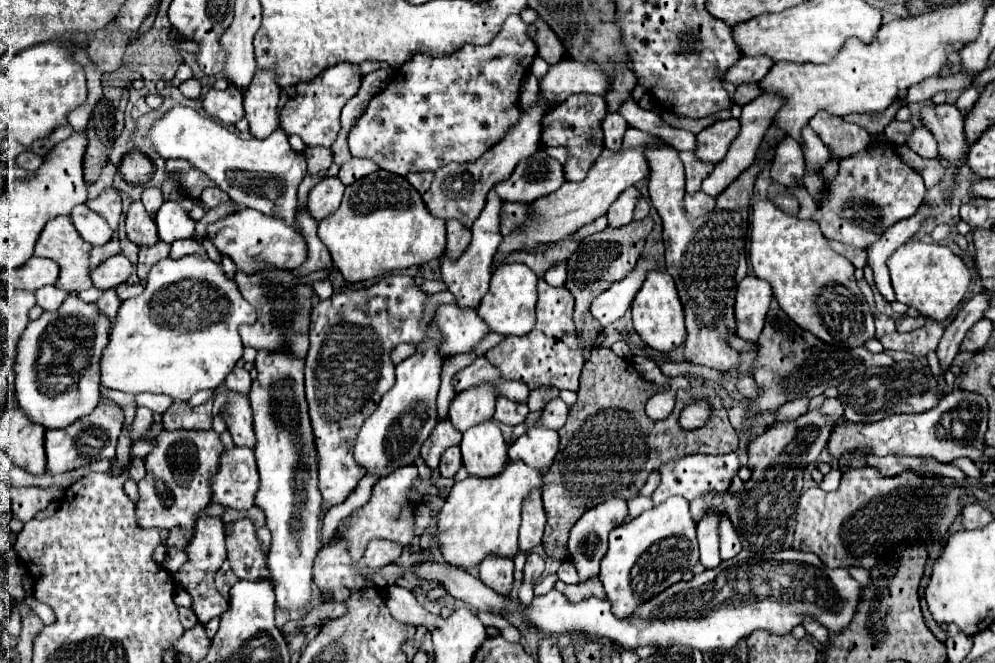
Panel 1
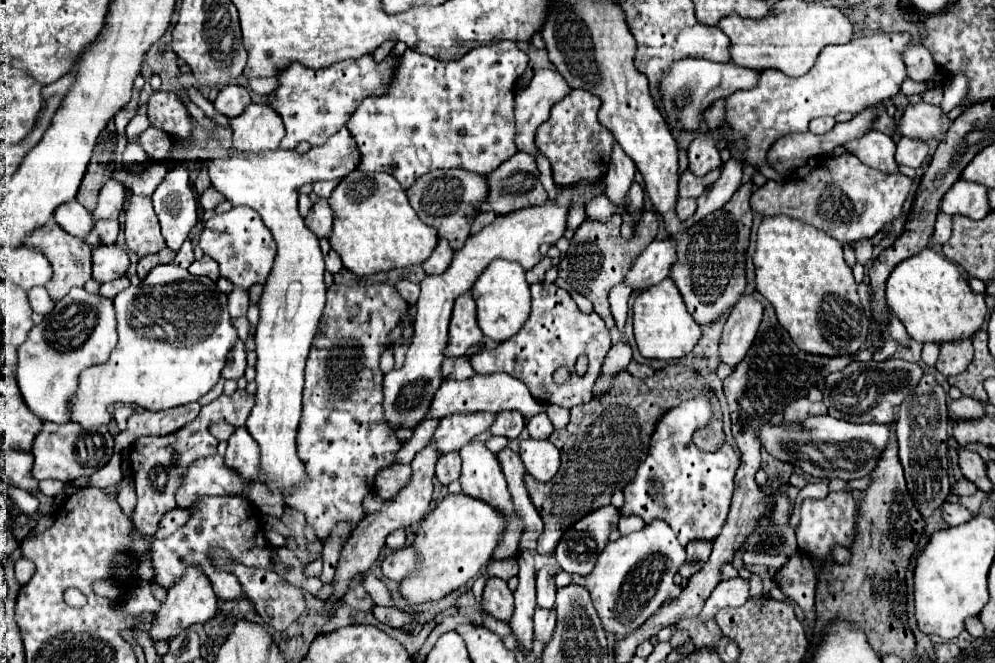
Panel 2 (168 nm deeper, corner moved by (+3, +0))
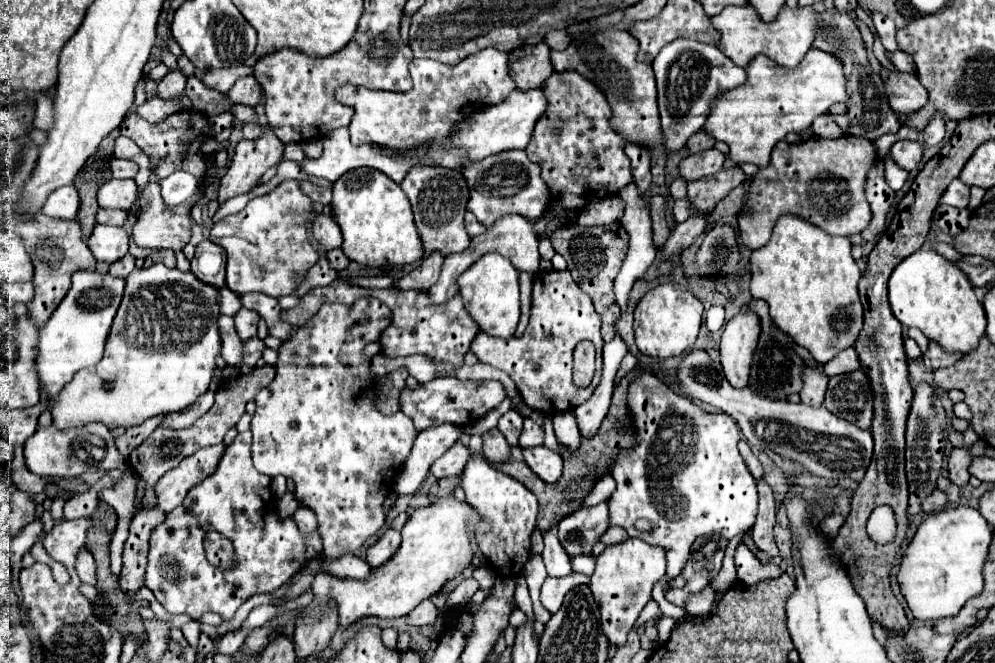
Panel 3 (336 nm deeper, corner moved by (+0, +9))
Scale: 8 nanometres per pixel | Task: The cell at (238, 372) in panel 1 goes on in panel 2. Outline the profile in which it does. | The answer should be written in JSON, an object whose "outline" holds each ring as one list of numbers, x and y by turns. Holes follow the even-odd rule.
{"outline":[[237,340,237,344,233,346,233,350,227,356,227,364,223,370,223,378,233,378,239,380,243,376,247,368,247,360,245,360,245,344,241,340]]}

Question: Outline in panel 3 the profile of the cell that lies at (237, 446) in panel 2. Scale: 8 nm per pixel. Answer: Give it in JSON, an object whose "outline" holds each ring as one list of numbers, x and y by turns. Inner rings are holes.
{"outline":[[238,433,234,443,226,447,216,473,192,487,186,499,168,513,166,521,152,531,146,587,168,613,186,613,198,621,204,613,214,611,224,623,230,623,246,599,256,593,276,591,322,553,318,533,302,535,294,519,280,521,276,517,270,477,254,469,250,445,252,433],[206,531,218,531,232,539,238,561,234,569,222,571,206,561,202,549]]}

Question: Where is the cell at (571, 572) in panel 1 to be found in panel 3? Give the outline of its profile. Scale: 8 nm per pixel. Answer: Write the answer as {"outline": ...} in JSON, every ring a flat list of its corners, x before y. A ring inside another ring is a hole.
{"outline":[[628,537,622,543,608,545,596,557,596,569,590,579,592,595,600,607,602,631,614,645,624,645,628,631,636,623,638,615,652,599,652,589,660,577,666,575,666,557,660,545,648,545,638,537]]}

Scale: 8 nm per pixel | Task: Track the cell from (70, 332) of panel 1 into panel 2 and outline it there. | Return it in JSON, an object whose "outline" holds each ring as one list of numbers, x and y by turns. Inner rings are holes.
{"outline":[[73,288,63,300,55,304,55,308,45,316,41,324,31,328,27,340,19,346,19,362,17,362,19,390,31,412,35,412,43,422,55,422,55,424,69,422,69,398,77,390,79,372,93,364,103,364,109,358,113,346,117,344,115,324,117,322,113,300,101,294,89,294,85,288]]}

